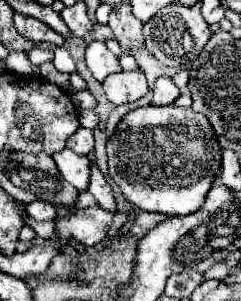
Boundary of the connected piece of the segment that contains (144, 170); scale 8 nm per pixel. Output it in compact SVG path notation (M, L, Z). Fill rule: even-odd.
M168 105L168 107L142 107L130 111L116 127L114 135L108 141L108 173L114 183L124 193L126 201L138 205L140 209L150 209L158 213L174 215L190 215L204 205L206 193L212 187L220 171L222 149L218 145L216 133L202 113L194 113L192 109ZM158 125L158 127L152 127ZM148 129L176 129L174 143L172 141L158 141L154 135L150 137ZM168 159L168 169L156 161Z

